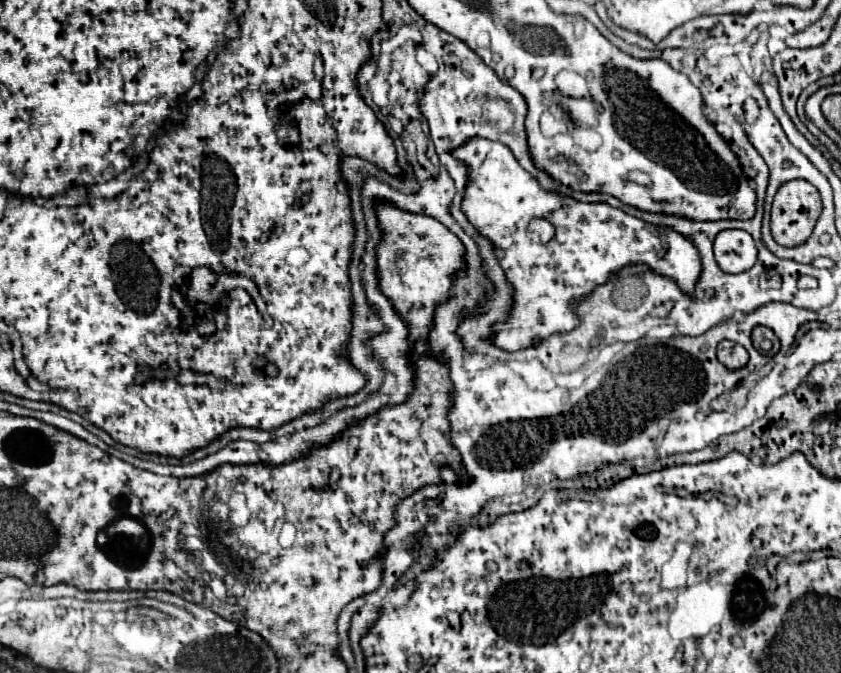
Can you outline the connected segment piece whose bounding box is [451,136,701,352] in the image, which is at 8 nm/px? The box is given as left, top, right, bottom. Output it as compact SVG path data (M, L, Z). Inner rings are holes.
M473 136L473 140L467 140L451 154L455 160L467 166L469 176L461 210L465 212L467 220L477 228L477 232L481 232L481 236L485 236L493 244L505 278L513 286L513 306L509 310L509 316L505 322L495 322L487 338L493 346L507 352L517 352L543 344L553 334L571 332L581 322L575 312L577 302L587 298L597 286L607 284L611 276L625 266L645 264L655 274L669 276L673 282L677 282L681 292L693 292L693 288L697 286L697 280L701 276L701 256L693 240L689 240L687 236L665 226L653 226L649 222L643 222L635 216L625 214L621 208L613 208L605 202L583 204L579 200L573 200L571 196L545 190L529 172L525 172L525 168L521 168L521 164L517 164L517 158L513 156L513 152L509 152L509 146L501 142ZM535 218L545 218L555 226L555 236L547 244L543 244L527 230L529 222Z

